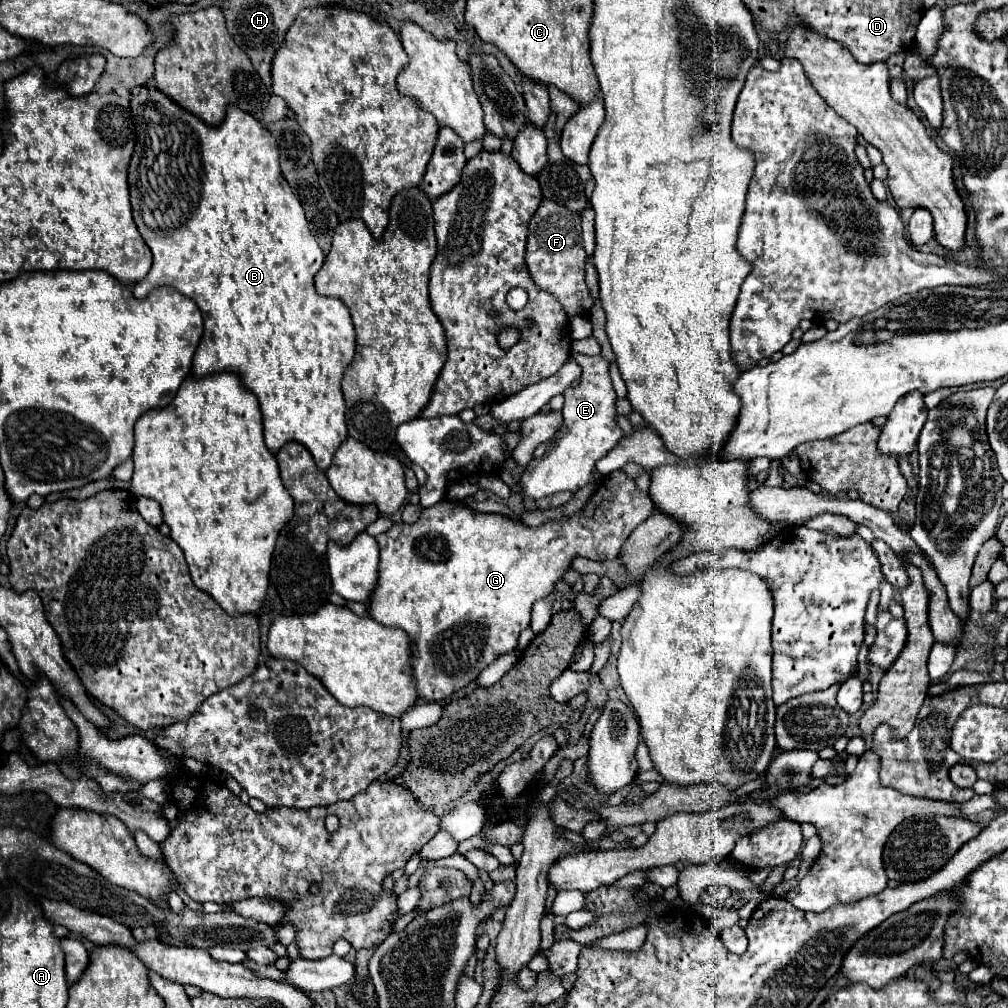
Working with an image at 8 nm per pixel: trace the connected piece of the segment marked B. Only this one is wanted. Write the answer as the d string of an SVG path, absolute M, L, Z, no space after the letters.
M141 87L137 93L133 93L131 111L135 117L135 127L137 127L137 145L135 145L131 165L129 165L129 191L131 191L133 219L135 219L135 225L141 233L141 237L145 239L145 243L149 245L149 249L153 253L153 267L141 283L133 285L133 295L137 299L145 299L157 287L173 287L181 295L187 295L189 299L193 299L203 313L205 333L203 333L203 339L201 339L197 353L193 357L191 375L195 379L201 379L201 377L221 373L221 371L237 373L241 377L243 385L247 387L247 391L251 391L259 399L259 407L263 413L263 425L265 425L267 449L277 453L285 443L297 441L311 451L317 467L321 471L327 471L333 461L335 451L349 437L347 425L345 425L345 401L343 401L343 393L341 393L341 379L355 357L355 349L357 349L355 347L357 345L355 343L355 327L353 327L349 309L345 307L345 303L341 303L341 299L321 297L313 287L313 277L321 269L325 255L307 227L307 217L303 213L301 201L295 197L289 183L283 179L283 175L279 171L279 149L277 149L275 137L267 129L263 129L263 125L255 117L241 111L237 105L229 105L227 117L221 125L207 127L203 121L199 121L195 115L181 109L177 103L173 103L167 95L163 95L155 87L153 89Z

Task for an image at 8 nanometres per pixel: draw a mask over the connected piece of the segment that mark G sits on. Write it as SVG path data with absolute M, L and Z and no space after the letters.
M613 471L613 475L605 477L603 483L599 485L599 489L589 497L589 501L585 503L585 507L581 511L577 511L577 515L573 517L567 517L567 519L557 519L557 521L547 521L543 525L537 525L537 527L529 527L521 521L513 521L505 515L499 515L499 513L479 513L467 505L463 505L461 501L439 501L435 503L433 507L427 507L421 511L421 517L417 523L413 525L407 525L407 523L395 523L387 533L381 533L377 535L377 543L379 543L379 549L381 549L381 561L379 561L379 581L377 581L377 589L375 589L375 595L373 599L369 601L369 615L373 619L377 619L379 623L383 625L389 625L389 627L401 627L403 631L409 633L411 641L413 641L413 669L415 669L415 681L417 681L417 691L419 691L419 697L421 699L427 699L427 701L441 701L445 697L449 697L451 693L463 689L465 685L469 685L489 663L493 663L499 655L503 653L509 653L517 647L517 639L519 639L519 633L523 629L529 627L531 623L531 607L535 601L539 599L545 599L553 593L553 587L555 583L563 577L565 571L569 571L571 567L571 561L581 555L581 557L587 557L587 559L595 559L595 561L605 561L605 559L617 559L619 555L619 549L623 545L623 541L631 535L631 531L643 523L649 515L653 513L653 501L649 499L647 493L643 493L637 485L635 485L635 479L631 479L629 475L625 475L623 471Z

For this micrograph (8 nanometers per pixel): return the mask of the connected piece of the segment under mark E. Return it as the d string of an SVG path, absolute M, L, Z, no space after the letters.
M573 355L583 369L581 383L565 389L563 405L563 431L553 437L541 457L533 457L521 475L521 485L527 497L541 499L557 491L579 491L591 481L595 463L605 457L621 439L623 431L617 425L617 395L609 377L609 361L603 355L587 357Z

